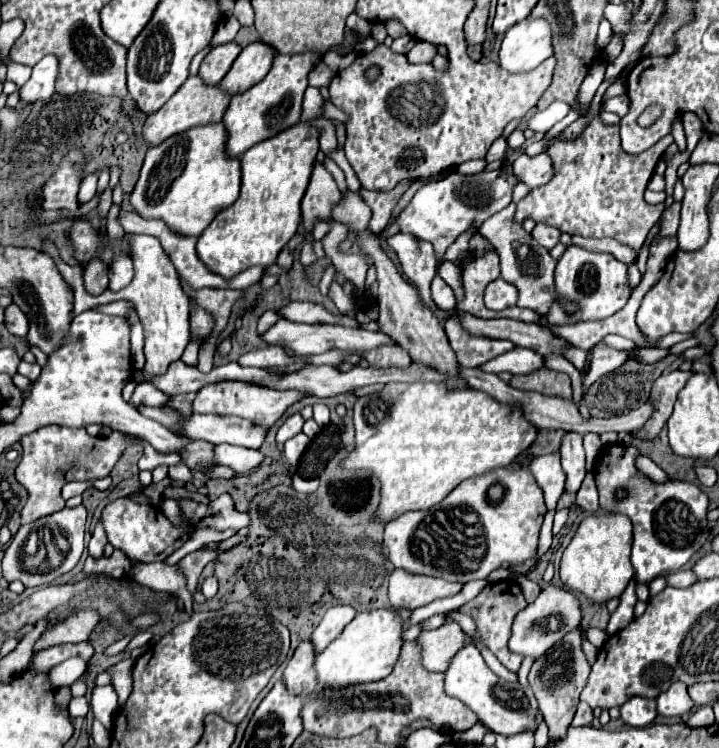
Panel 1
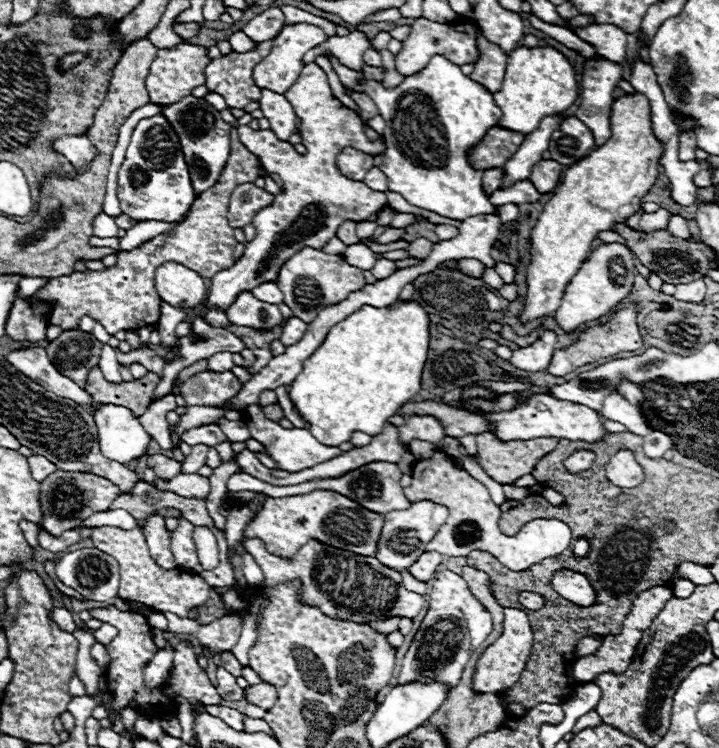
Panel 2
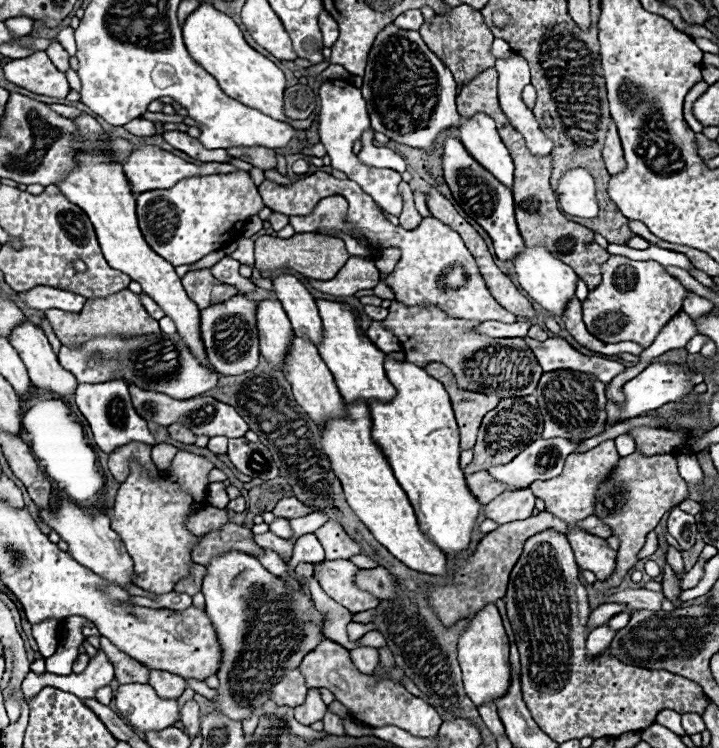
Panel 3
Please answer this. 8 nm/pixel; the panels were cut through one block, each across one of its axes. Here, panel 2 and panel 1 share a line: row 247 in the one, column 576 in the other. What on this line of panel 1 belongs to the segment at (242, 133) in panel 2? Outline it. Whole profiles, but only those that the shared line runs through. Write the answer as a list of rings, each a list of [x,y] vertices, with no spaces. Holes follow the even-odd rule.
[[[574,244],[568,246],[564,256],[558,260],[554,288],[564,302],[578,306],[576,312],[566,312],[560,302],[554,302],[548,310],[548,322],[554,326],[576,324],[582,320],[604,320],[618,312],[630,296],[630,288],[626,286],[626,264],[616,260],[612,254],[588,252]]]

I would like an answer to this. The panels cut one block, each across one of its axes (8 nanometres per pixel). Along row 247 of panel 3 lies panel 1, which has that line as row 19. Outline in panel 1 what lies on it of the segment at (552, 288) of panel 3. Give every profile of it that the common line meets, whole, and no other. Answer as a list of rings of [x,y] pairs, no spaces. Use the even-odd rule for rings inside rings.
[[[544,18],[512,26],[500,46],[500,66],[512,74],[528,72],[552,56],[552,32]]]

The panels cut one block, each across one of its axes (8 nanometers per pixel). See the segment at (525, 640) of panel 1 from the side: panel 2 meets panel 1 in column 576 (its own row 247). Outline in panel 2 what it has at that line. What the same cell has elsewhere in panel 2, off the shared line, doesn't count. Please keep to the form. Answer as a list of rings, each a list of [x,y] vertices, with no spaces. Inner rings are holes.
[[[602,244],[598,246],[590,258],[582,264],[582,268],[572,276],[572,280],[566,286],[566,292],[562,296],[562,302],[554,314],[558,326],[564,332],[572,332],[588,322],[600,322],[602,318],[608,318],[618,304],[630,294],[634,286],[634,260],[632,252],[624,244]]]

